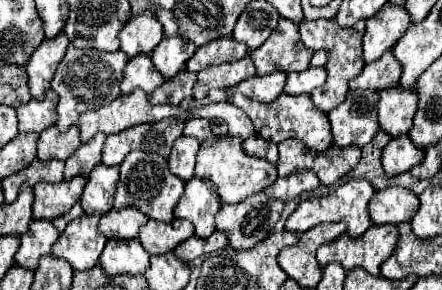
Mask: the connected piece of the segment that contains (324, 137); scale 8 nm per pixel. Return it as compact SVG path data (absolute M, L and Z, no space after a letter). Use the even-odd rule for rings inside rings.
M235 92L231 102L235 106L239 106L251 118L257 134L261 134L263 138L267 138L267 140L271 140L275 144L281 144L283 140L289 140L289 138L297 138L305 146L309 146L311 150L317 150L317 152L321 152L321 150L331 146L331 130L329 130L327 114L313 106L309 94L301 94L301 96L281 94L271 104L259 104L259 102L253 102L253 100L249 100L249 98L245 98L245 96Z

